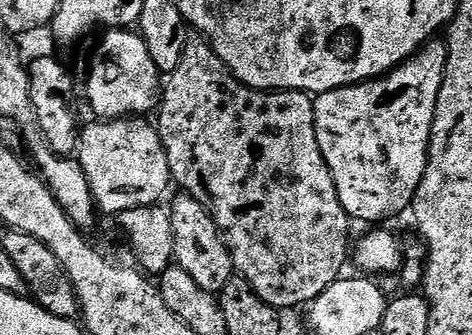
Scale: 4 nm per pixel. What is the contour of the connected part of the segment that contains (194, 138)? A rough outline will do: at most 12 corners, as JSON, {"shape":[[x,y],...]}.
{"shape":[[201,38],[163,84],[174,181],[278,310],[339,279],[351,217],[307,92]]}

